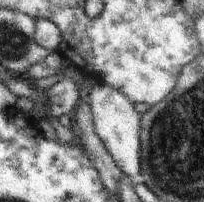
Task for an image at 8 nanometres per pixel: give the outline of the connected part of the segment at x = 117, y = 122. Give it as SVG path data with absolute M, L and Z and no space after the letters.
M97 83L90 89L88 104L93 118L95 134L105 144L105 148L115 160L115 164L122 174L129 179L141 174L139 134L141 115L134 108L134 105L121 94L120 90L113 90L107 84Z

